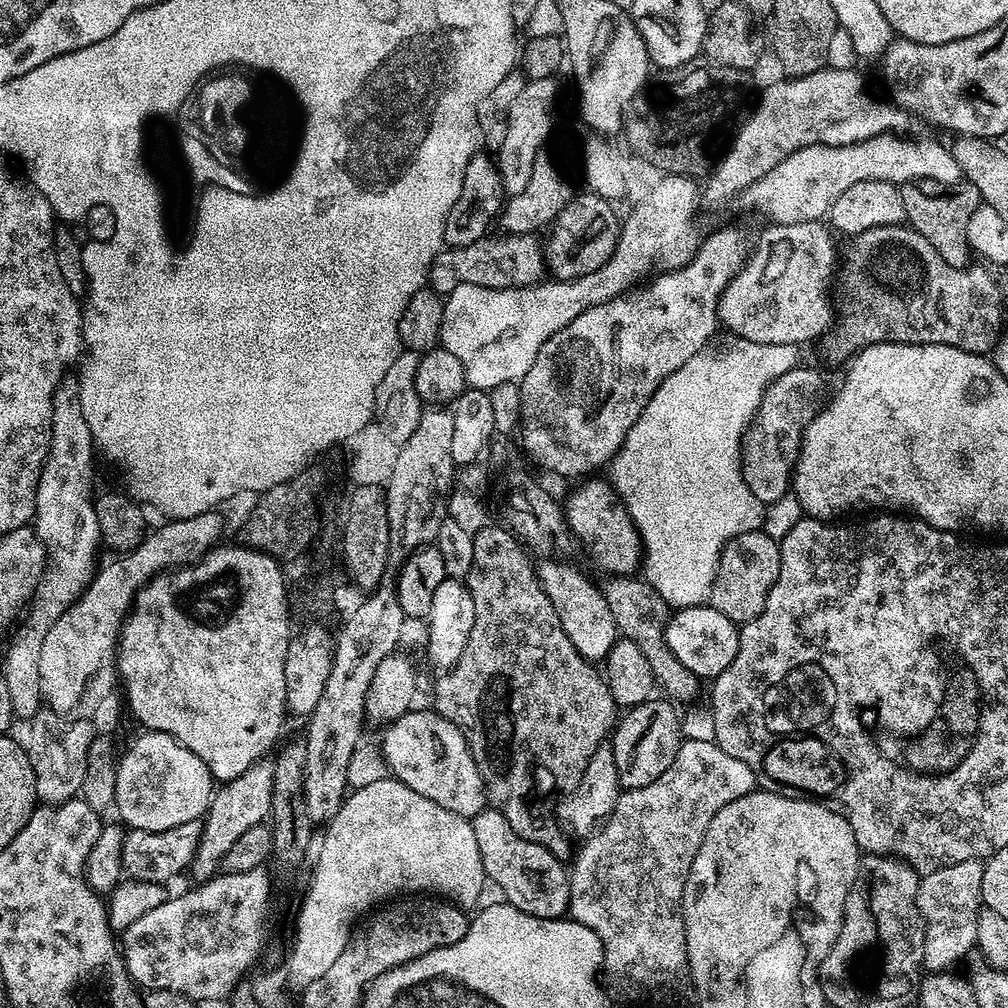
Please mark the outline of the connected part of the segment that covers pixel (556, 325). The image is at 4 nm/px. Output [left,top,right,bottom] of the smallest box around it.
[439,175,702,390]

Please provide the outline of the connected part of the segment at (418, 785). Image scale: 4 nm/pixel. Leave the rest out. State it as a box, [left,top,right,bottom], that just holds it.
[378,710,488,818]

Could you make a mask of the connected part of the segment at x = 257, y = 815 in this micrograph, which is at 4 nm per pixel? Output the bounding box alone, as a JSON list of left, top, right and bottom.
[190,758,274,882]

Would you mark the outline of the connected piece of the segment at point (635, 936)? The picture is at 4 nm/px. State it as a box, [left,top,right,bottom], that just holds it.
[570,740,756,1004]

